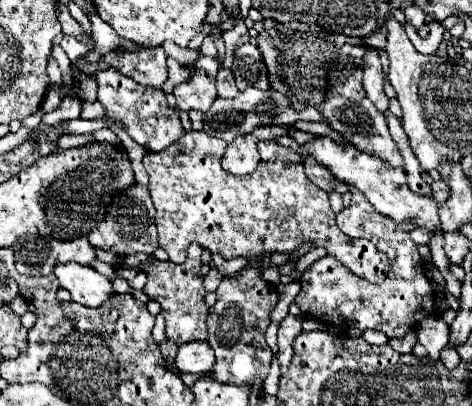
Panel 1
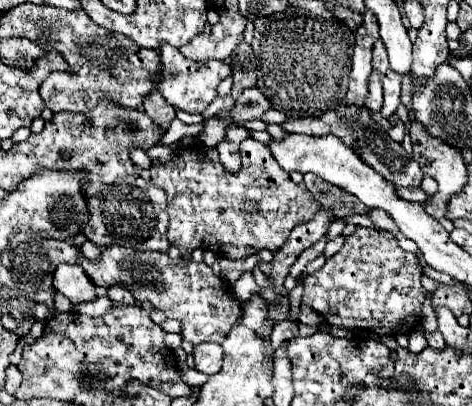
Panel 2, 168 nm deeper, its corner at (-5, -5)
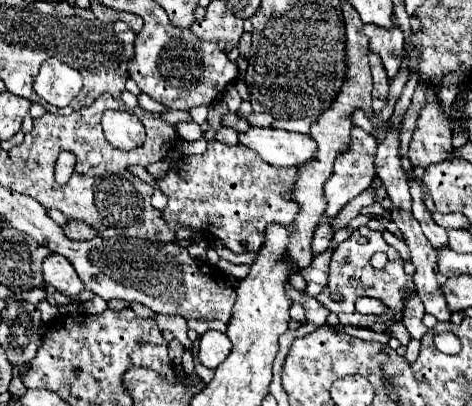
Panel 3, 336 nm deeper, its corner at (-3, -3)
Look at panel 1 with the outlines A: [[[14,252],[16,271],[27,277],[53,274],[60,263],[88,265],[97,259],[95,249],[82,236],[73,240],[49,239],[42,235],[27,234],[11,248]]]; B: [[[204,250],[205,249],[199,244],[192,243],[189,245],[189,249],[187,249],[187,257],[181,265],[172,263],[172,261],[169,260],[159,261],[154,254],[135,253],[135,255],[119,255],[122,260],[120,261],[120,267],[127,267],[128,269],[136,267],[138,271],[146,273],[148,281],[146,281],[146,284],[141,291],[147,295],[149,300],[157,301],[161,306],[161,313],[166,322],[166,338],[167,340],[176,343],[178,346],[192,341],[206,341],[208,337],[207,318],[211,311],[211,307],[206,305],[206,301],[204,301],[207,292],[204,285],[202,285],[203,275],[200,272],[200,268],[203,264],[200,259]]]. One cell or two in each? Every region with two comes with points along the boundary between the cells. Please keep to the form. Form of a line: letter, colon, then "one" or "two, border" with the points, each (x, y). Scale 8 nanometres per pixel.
A: one
B: one

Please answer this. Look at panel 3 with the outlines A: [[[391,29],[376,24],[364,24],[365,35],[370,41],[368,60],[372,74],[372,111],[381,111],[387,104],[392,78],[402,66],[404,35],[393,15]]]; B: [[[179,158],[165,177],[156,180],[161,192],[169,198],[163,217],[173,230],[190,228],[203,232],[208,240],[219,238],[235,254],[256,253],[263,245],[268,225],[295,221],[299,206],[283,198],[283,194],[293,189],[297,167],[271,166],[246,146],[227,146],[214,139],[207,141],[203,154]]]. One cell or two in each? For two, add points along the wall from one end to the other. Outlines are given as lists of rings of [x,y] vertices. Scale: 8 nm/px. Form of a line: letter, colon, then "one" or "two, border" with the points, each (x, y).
A: two, border (370, 51), (374, 51), (379, 56), (387, 76), (391, 79)
B: one

